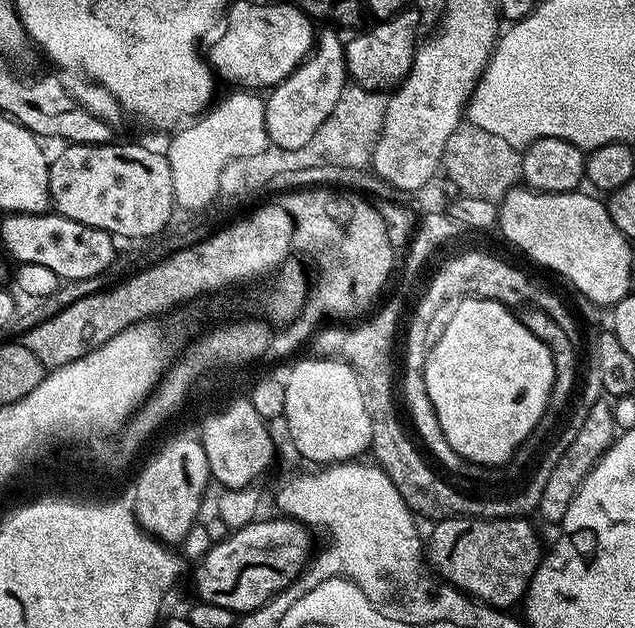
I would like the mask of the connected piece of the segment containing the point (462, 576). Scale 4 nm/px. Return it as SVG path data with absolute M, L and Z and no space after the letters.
M452 516L446 520L438 520L432 525L433 533L428 533L427 536L427 563L434 573L440 579L444 580L445 583L453 585L453 587L464 592L466 596L473 597L474 600L488 604L490 608L498 610L509 610L512 609L512 604L520 605L525 599L525 592L529 588L531 578L535 574L535 570L541 565L543 559L543 541L538 536L538 529L532 524L529 525L530 521L525 518L514 518L511 520L474 520L467 516Z

